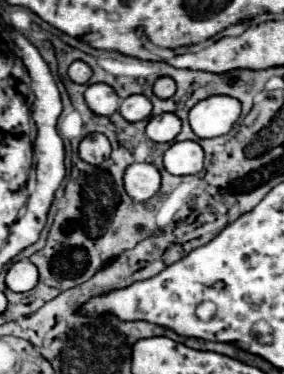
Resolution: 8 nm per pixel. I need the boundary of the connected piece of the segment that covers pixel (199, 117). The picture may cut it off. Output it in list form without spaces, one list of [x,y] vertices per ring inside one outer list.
[[[210,96],[190,110],[190,128],[198,138],[228,134],[240,116],[240,102],[230,96]]]

